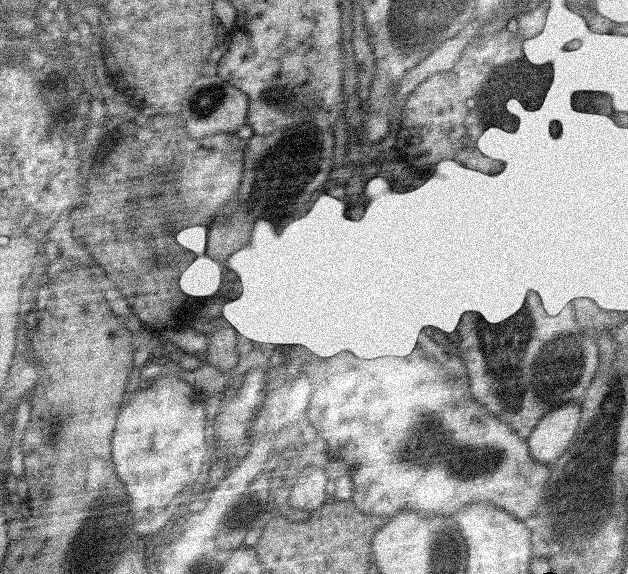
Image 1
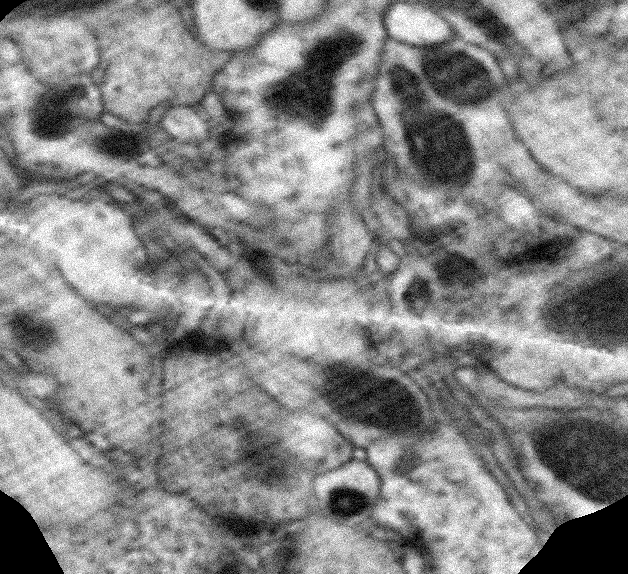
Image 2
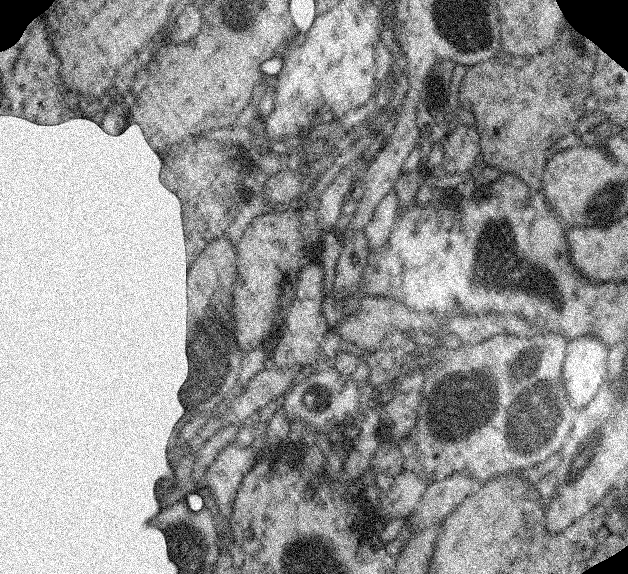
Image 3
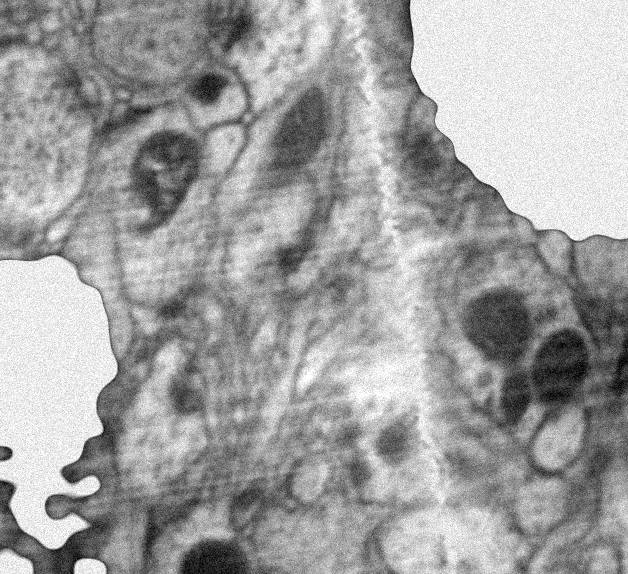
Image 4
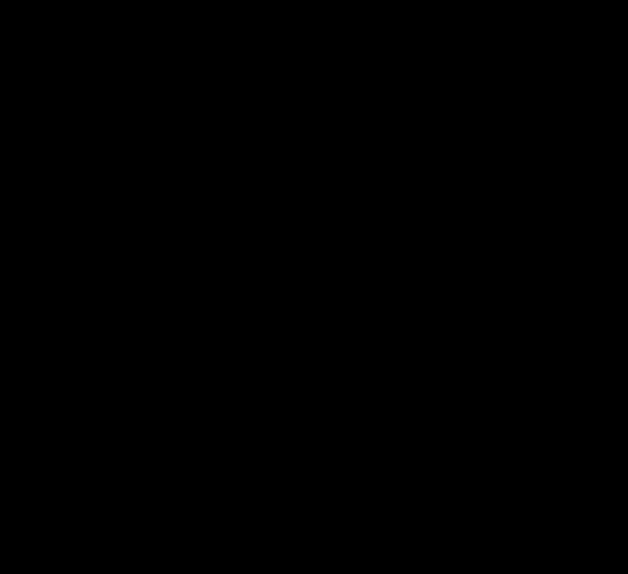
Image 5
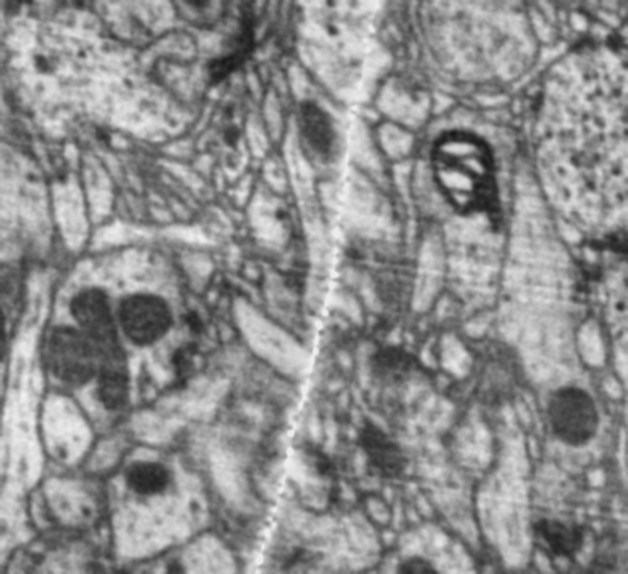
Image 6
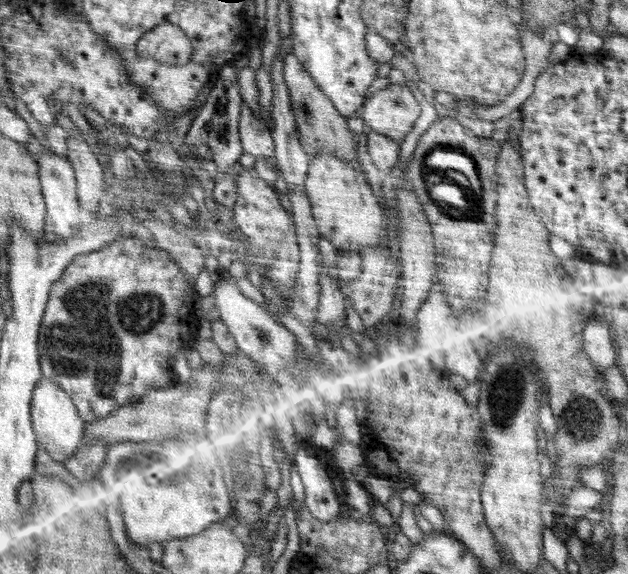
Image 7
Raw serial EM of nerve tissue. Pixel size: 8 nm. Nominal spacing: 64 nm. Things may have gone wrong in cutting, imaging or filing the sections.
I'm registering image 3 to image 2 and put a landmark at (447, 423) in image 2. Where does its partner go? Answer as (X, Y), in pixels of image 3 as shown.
(194, 427)

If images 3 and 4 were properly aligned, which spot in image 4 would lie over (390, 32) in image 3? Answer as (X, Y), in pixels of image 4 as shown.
(174, 505)

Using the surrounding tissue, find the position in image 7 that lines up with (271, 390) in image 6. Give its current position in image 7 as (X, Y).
(263, 388)

